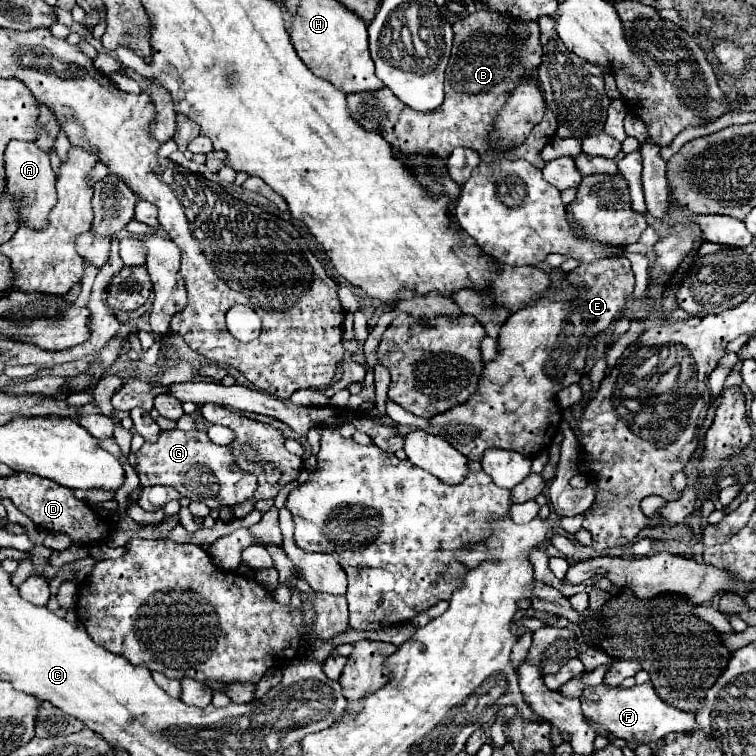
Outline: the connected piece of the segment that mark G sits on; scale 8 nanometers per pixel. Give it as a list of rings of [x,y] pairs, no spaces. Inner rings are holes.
[[[164,430],[156,444],[144,444],[136,454],[140,486],[172,486],[190,500],[202,500],[212,510],[222,506],[238,506],[252,498],[256,476],[244,472],[228,446],[214,444],[206,432],[198,430]]]

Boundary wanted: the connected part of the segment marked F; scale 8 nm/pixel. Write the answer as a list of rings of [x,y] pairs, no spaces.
[[[650,682],[642,684],[642,686],[632,686],[632,688],[612,688],[612,686],[590,686],[584,690],[582,698],[582,714],[586,720],[602,726],[610,736],[620,738],[624,742],[656,742],[660,738],[664,738],[670,732],[686,732],[686,730],[694,730],[696,726],[696,718],[690,712],[682,712],[676,710],[674,706],[662,702],[658,698],[658,694],[654,692],[654,688],[650,686]]]

